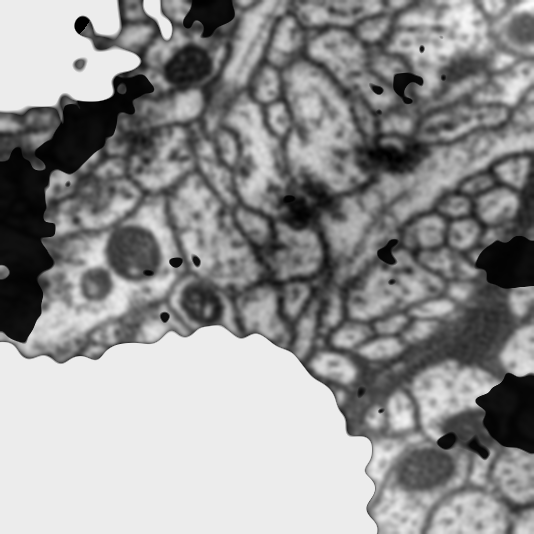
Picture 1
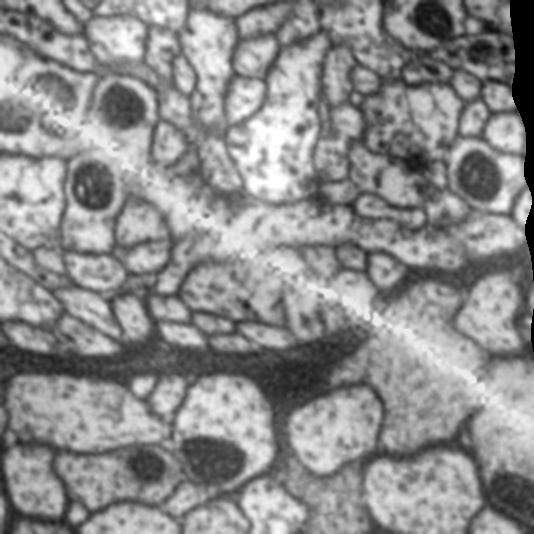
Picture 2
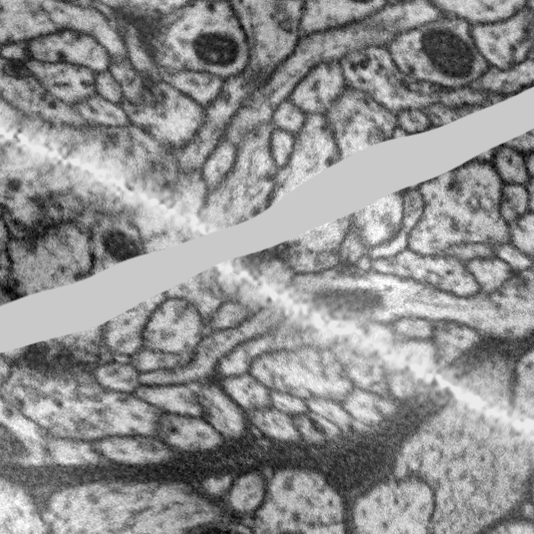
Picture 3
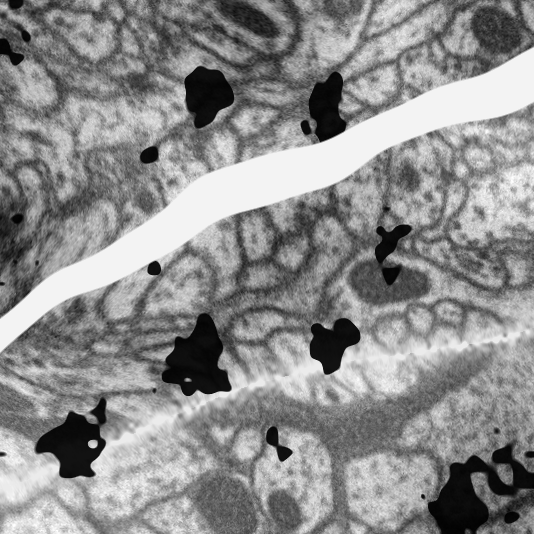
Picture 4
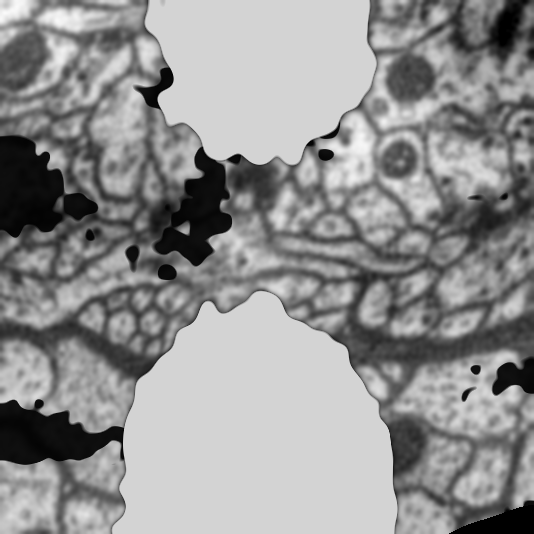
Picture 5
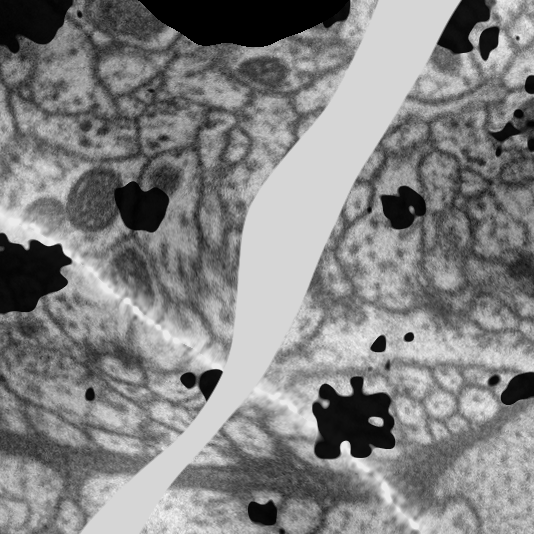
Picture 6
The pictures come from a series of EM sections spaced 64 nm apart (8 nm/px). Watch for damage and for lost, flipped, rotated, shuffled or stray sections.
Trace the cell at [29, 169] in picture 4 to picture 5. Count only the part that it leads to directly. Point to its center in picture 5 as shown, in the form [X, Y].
[523, 129]

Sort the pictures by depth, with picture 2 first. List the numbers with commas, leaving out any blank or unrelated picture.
2, 6, 1, 5, 3, 4

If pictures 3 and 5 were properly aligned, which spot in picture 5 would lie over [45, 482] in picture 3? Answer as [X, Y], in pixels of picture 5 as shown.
[523, 339]

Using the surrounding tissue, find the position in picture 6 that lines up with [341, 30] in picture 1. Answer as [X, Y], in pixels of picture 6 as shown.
[458, 171]

